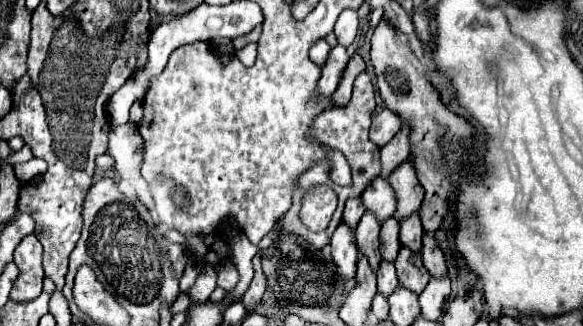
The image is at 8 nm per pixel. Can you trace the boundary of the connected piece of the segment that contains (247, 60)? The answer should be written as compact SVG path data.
M247 44L244 48L236 51L235 56L241 60L245 66L253 66L257 54L257 44Z

